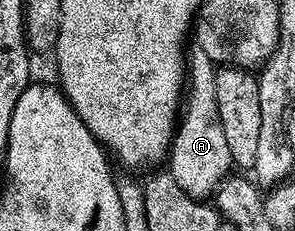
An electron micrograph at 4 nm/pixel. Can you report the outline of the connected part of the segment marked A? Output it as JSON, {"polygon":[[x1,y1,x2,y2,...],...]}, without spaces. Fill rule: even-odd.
{"polygon":[[193,46,187,52,186,94,166,160,167,174,172,175,190,197,201,201,215,196,216,188,228,178,234,167,230,149,226,146,226,133,222,130,222,117,218,117,218,97,214,86,216,68,217,64,212,63,200,47]]}

